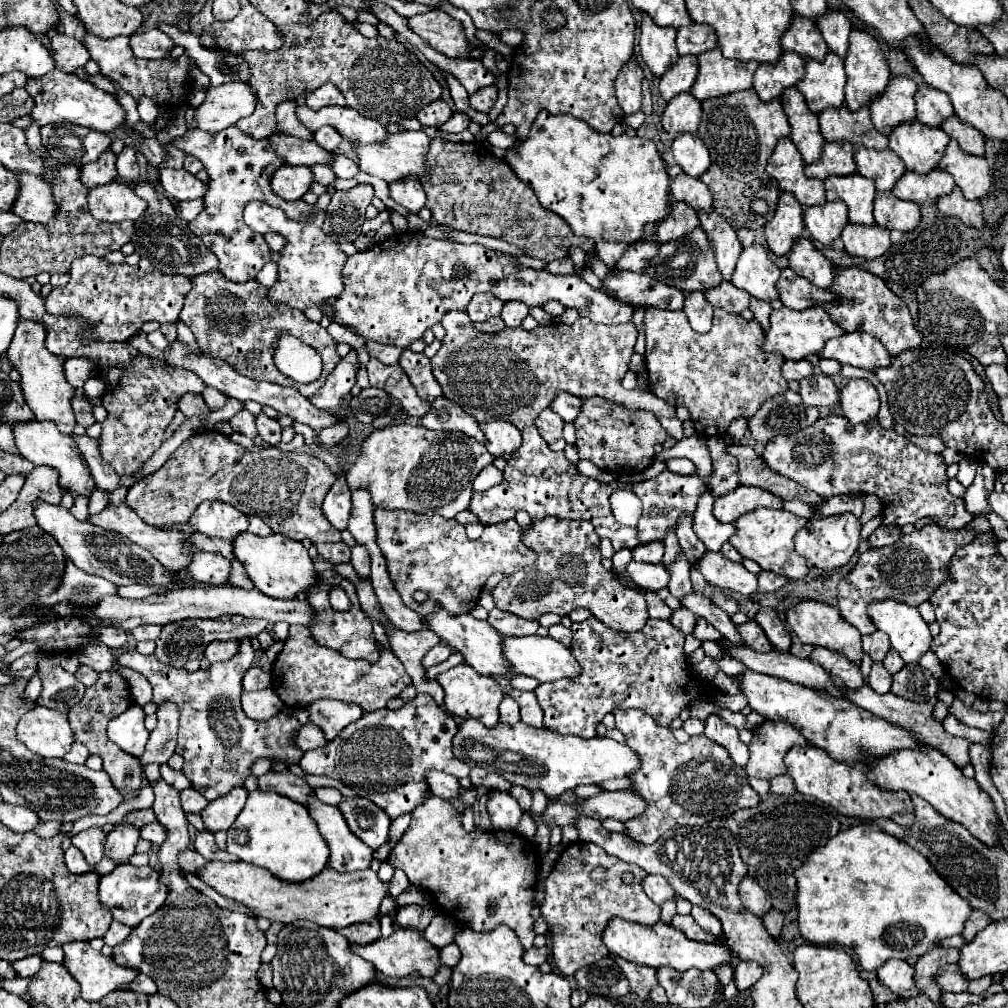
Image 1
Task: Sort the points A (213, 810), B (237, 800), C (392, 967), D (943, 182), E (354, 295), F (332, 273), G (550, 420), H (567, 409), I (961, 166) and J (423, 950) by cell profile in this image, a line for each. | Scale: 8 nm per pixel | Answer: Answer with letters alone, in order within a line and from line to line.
A B
C J
D
E
F
G
H
I

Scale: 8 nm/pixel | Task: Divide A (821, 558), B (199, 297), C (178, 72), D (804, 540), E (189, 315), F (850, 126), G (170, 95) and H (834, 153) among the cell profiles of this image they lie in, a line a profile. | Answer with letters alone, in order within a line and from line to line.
A D
B E
C G
F
H

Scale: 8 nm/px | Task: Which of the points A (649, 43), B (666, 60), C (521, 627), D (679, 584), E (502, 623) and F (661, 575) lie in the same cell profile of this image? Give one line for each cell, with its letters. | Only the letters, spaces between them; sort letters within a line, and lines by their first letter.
A B
C E
D
F

